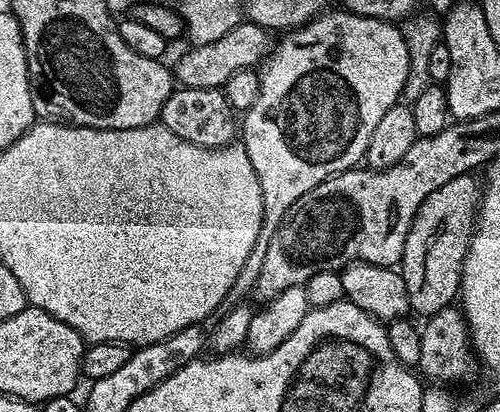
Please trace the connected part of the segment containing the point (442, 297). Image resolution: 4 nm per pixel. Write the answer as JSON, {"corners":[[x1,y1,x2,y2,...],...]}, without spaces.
{"corners":[[462,173,442,187,437,187,425,203,417,211,413,223,409,227,409,235,405,235,405,251,401,262,401,272,405,279,405,291,409,291,411,313,420,313,423,319,431,317,437,311,452,308,453,302,459,297,459,284,463,274,463,264,467,249,471,245,471,236,477,228,477,218,481,204,481,181,475,173]]}

